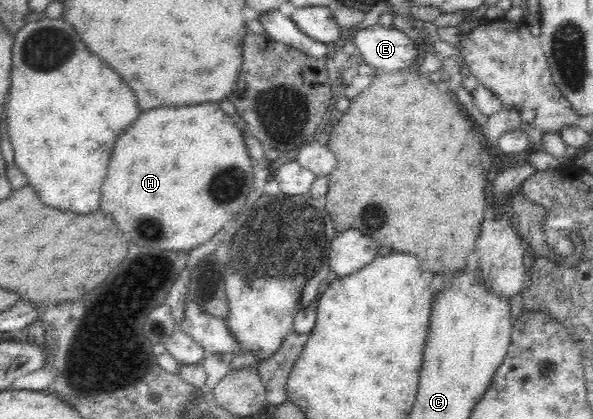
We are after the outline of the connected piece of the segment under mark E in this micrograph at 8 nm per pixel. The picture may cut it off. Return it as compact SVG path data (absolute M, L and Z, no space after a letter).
M376 23L357 30L351 40L356 54L360 54L373 71L397 71L417 64L418 45L395 28Z

